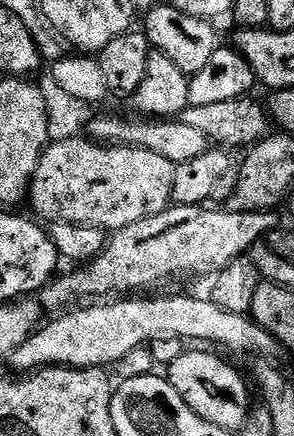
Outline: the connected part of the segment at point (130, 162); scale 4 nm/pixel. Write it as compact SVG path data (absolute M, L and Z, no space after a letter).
M86 136L51 141L42 153L34 179L30 181L28 202L34 205L35 212L39 214L37 217L46 218L47 223L71 222L81 226L98 226L107 232L123 230L128 224L136 224L170 209L174 196L174 168L173 162L144 147L103 144Z

